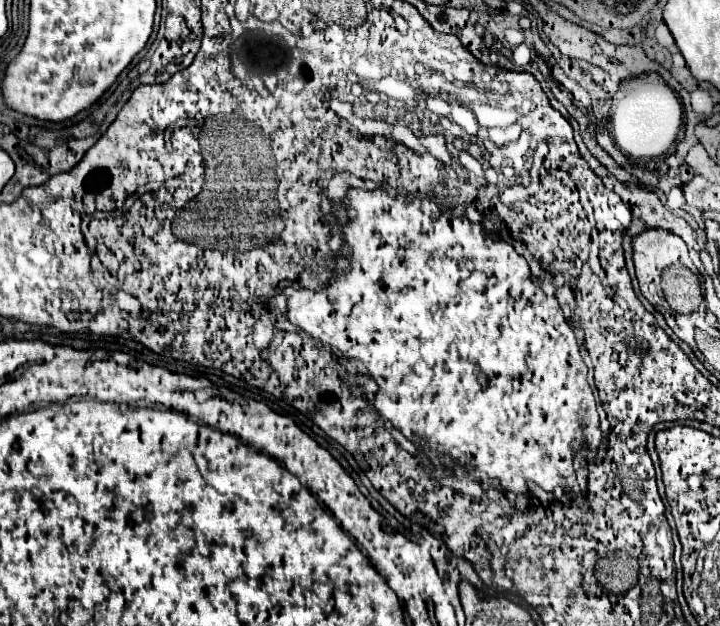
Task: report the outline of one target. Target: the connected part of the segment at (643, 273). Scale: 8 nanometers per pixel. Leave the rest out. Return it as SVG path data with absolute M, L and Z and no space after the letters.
M651 229L637 235L633 239L633 249L641 293L653 293L653 287L661 289L661 273L665 267L673 263L693 263L685 241L663 229Z

